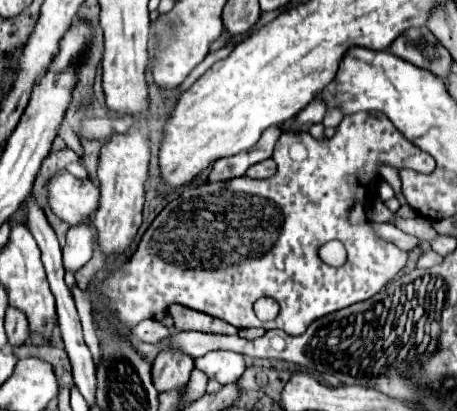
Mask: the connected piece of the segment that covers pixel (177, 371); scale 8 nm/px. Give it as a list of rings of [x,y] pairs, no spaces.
[[[160,353],[152,363],[152,381],[158,393],[166,393],[172,389],[184,389],[190,381],[190,373],[194,369],[192,357],[184,357],[184,353]]]

